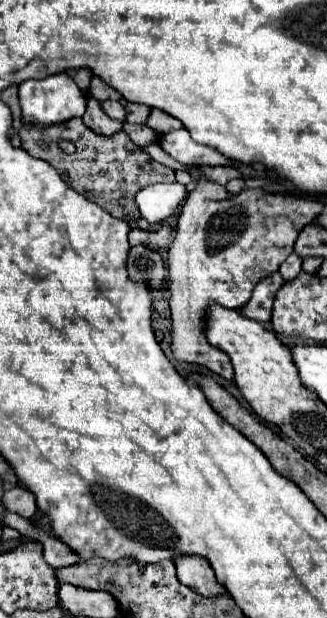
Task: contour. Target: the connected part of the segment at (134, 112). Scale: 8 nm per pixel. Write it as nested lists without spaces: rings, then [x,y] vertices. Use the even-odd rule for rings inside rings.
[[[127,103],[125,109],[127,109],[127,119],[125,119],[127,123],[145,123],[147,113],[151,111],[149,107],[145,107],[145,105],[135,105],[135,103]]]

